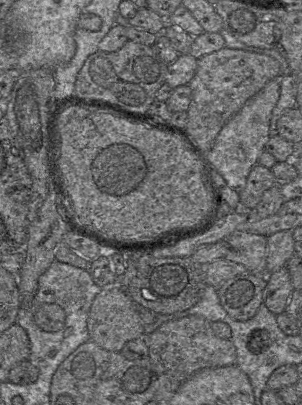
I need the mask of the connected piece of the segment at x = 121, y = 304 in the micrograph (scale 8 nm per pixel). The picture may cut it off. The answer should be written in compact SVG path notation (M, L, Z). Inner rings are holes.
M118 284L102 288L92 303L87 325L90 340L101 348L112 352L121 352L128 341L145 334L145 324L137 312L135 302Z

